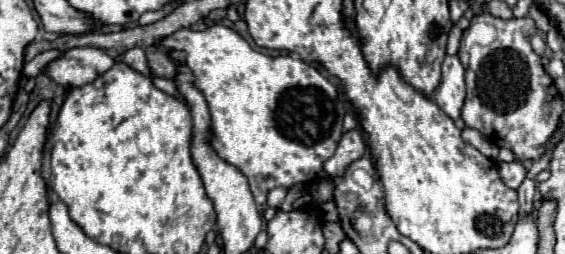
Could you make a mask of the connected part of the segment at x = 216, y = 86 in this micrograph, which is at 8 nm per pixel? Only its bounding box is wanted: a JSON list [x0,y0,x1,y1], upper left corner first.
[146,25,346,205]

